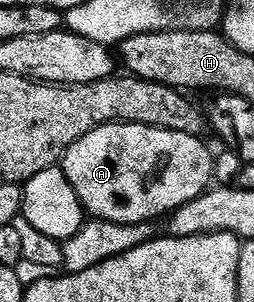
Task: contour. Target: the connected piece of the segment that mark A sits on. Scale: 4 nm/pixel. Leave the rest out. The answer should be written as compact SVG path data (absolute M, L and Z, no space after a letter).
M102 125L69 147L61 168L92 218L117 224L154 222L208 192L215 175L215 157L205 142L148 125Z

